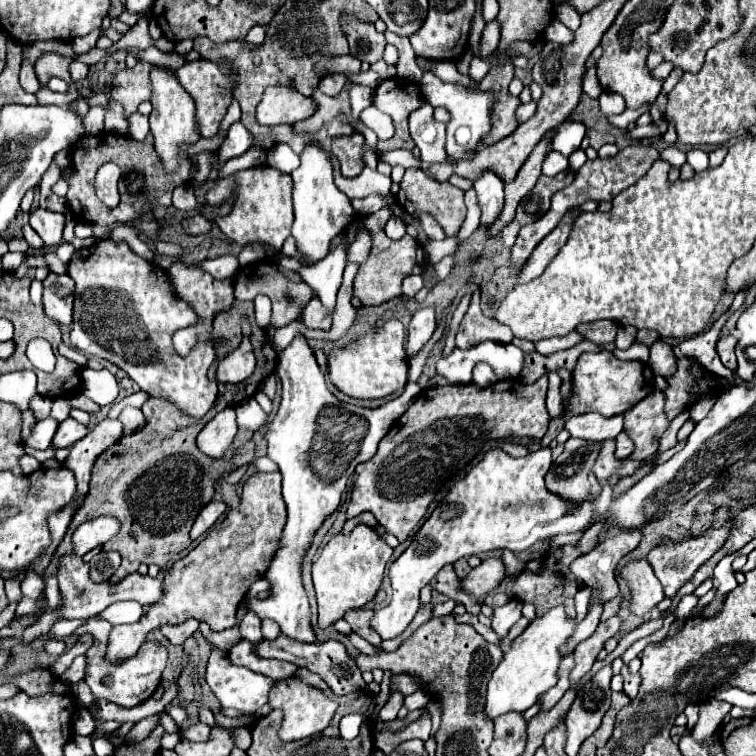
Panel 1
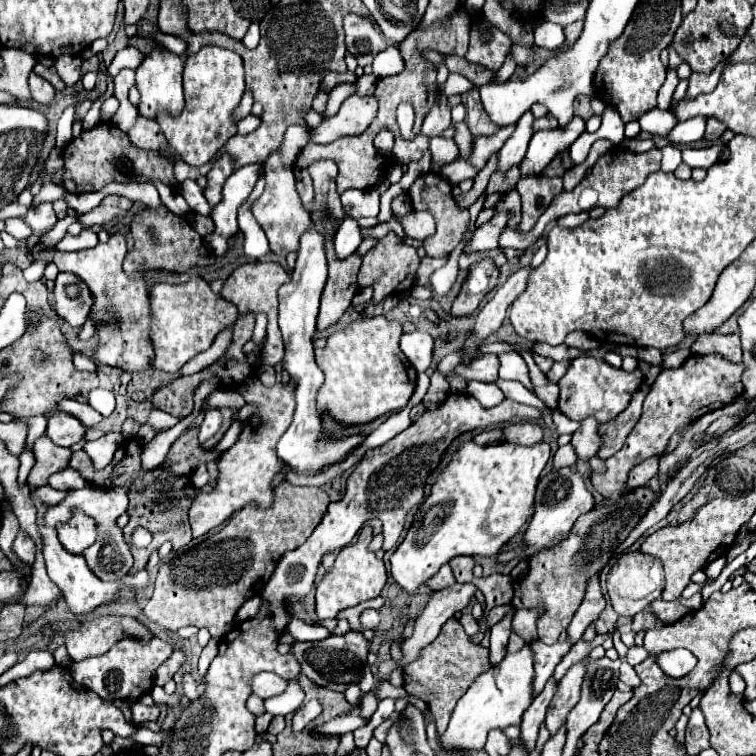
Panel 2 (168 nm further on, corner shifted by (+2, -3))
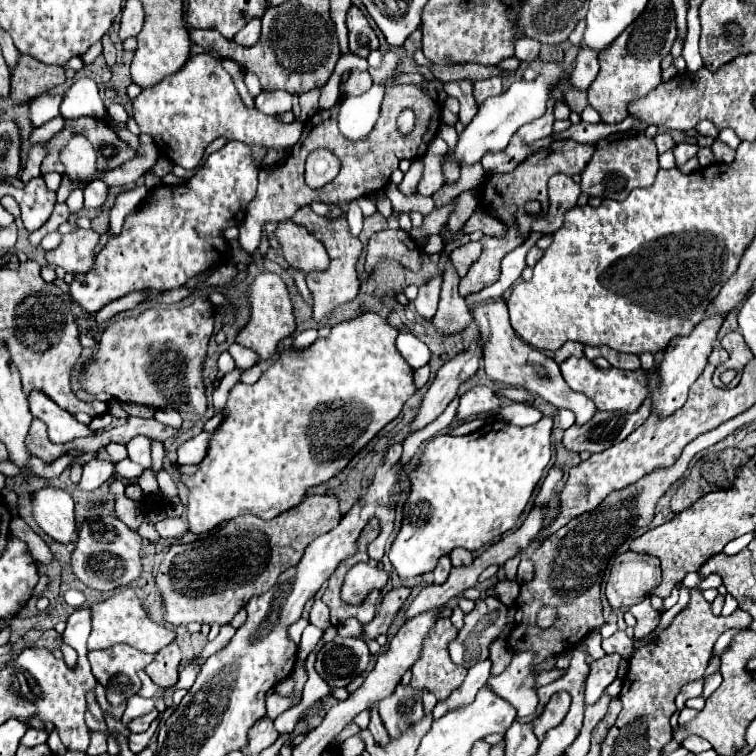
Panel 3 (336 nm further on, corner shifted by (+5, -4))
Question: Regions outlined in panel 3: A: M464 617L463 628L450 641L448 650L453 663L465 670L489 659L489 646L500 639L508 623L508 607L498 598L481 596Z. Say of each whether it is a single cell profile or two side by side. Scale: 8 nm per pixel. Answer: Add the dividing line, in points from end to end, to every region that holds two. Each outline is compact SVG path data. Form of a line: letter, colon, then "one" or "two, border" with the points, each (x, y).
A: one

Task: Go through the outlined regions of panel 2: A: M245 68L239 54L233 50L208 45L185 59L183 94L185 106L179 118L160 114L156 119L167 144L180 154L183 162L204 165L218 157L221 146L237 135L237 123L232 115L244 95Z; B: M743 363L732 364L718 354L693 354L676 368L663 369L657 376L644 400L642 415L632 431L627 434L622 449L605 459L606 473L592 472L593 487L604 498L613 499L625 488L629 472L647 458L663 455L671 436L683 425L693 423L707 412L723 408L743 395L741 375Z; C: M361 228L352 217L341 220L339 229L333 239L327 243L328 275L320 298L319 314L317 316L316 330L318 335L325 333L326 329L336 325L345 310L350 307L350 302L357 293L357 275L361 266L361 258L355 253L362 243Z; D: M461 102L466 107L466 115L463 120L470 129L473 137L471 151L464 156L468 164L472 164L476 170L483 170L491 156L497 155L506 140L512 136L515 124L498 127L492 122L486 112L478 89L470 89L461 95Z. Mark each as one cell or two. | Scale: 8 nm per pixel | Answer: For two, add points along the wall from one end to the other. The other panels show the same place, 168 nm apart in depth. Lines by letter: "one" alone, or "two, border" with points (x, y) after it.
A: one
B: one
C: two, border (332, 240), (332, 250), (338, 260), (343, 260), (351, 253), (355, 253)
D: two, border (499, 127), (490, 135), (473, 138)

